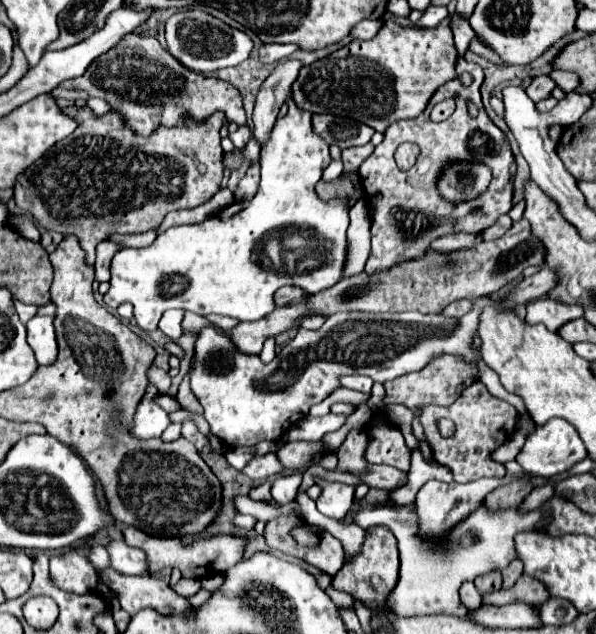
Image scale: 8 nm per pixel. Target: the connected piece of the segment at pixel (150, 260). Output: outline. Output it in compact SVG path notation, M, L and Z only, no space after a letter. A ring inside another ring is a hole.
M289 99L289 113L283 119L277 119L267 143L261 147L261 173L263 179L259 183L259 191L251 201L235 201L227 209L217 215L205 219L203 223L179 225L171 227L155 239L153 245L145 249L123 249L111 261L111 287L103 297L105 305L117 309L121 303L129 301L133 305L133 315L137 325L143 331L155 331L161 315L167 309L183 309L199 315L227 315L239 321L243 319L263 319L271 313L273 293L283 285L301 287L305 293L319 293L323 289L333 287L341 277L347 261L347 227L349 227L349 201L347 199L329 199L323 201L315 193L315 183L321 179L323 169L329 165L329 145L313 131L311 113L301 111ZM271 229L315 229L317 235L331 241L331 249L327 249L327 265L315 269L315 273L303 273L299 277L279 277L279 273L271 273L261 261L255 261L255 245L263 233Z

